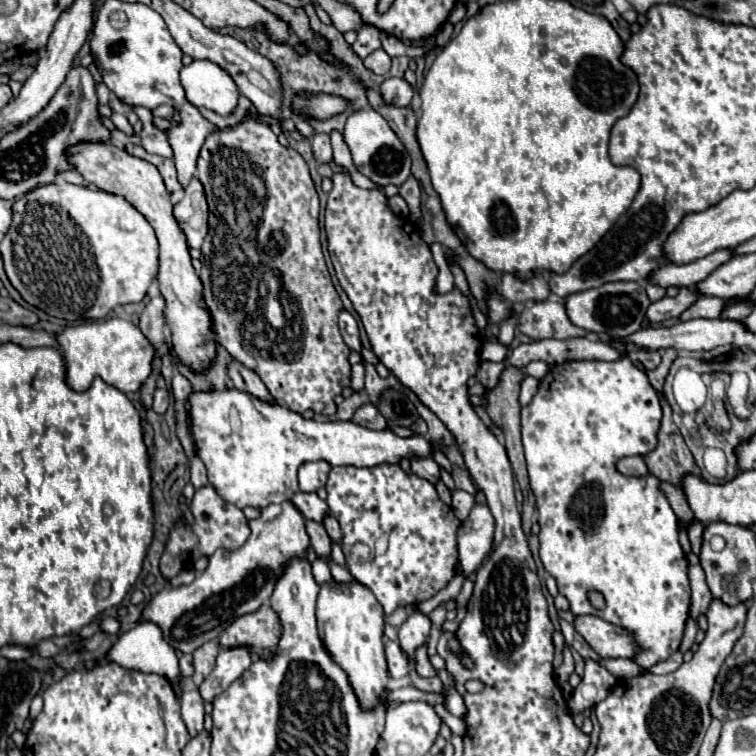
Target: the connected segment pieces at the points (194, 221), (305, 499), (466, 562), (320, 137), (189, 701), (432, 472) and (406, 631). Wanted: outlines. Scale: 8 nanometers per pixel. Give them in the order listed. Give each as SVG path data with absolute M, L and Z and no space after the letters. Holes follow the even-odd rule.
M192 178L184 190L184 198L174 206L174 218L188 238L190 248L200 248L208 232L208 204L200 180Z
M296 492L290 502L298 508L298 512L304 516L304 518L310 518L310 520L316 520L316 522L322 522L322 518L330 512L328 510L328 504L324 500L320 500L314 492L306 494L306 492Z
M476 504L458 532L458 572L468 578L492 550L492 514L486 504ZM462 536L462 550L460 550Z
M314 134L312 138L312 154L318 164L330 164L332 162L332 146L328 134Z
M184 688L180 696L180 706L182 706L182 720L186 724L186 730L190 738L194 738L204 728L204 702L200 700L198 690Z
M412 456L410 460L412 460L412 462L410 462L410 464L412 464L412 472L414 472L416 476L426 478L426 480L430 480L432 484L438 482L438 478L440 478L440 466L438 466L432 458Z
M414 612L412 616L408 616L408 620L398 630L400 648L404 650L406 656L414 658L416 648L426 644L428 634L430 634L430 618L422 612Z

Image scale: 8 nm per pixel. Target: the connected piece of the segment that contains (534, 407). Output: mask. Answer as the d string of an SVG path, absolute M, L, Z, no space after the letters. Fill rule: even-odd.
M628 356L614 360L614 362L602 362L602 360L578 360L578 362L566 362L566 364L556 364L550 368L550 372L540 380L540 388L536 392L536 396L532 398L532 402L528 406L522 408L522 444L524 444L524 452L526 452L526 462L528 462L528 474L530 474L530 486L534 490L536 496L536 506L540 512L538 524L540 524L540 560L544 564L544 570L548 574L554 576L558 590L562 596L566 596L566 600L570 602L570 612L574 616L580 614L594 614L614 626L624 628L628 634L634 636L636 644L638 644L638 654L632 658L640 668L650 668L658 662L664 662L670 654L674 654L682 642L682 634L684 634L684 626L686 626L686 618L688 618L688 608L690 608L690 580L688 580L688 562L686 562L686 554L678 542L678 516L674 514L674 510L670 508L666 496L660 492L658 488L658 478L648 474L648 476L622 476L620 472L616 472L614 464L616 460L624 458L624 456L644 456L648 454L654 446L656 446L656 428L660 428L660 400L656 390L652 388L652 384L648 382L648 376L638 370ZM588 590L598 590L604 594L606 598L606 608L598 610L588 602L586 592Z

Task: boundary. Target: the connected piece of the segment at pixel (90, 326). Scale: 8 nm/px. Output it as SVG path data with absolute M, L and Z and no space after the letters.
M124 318L94 320L85 324L69 325L56 334L60 352L66 364L66 382L72 390L88 390L94 376L100 376L106 384L122 390L136 392L150 376L152 370L152 346L144 340L138 326Z

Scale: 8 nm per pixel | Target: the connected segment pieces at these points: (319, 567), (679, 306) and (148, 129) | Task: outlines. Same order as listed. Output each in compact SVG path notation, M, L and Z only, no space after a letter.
M316 558L312 562L312 572L314 572L314 578L316 578L318 584L322 584L324 580L332 580L330 566L328 566L328 560L326 558Z
M682 288L674 298L670 296L664 296L662 300L658 302L652 302L646 310L646 318L654 324L662 324L664 320L670 320L670 318L678 318L694 300L698 300L696 292L692 292L690 288Z
M134 108L134 112L138 114L138 118L144 124L144 130L140 132L140 144L142 144L142 148L146 152L150 152L150 154L158 154L162 158L172 158L172 148L168 144L166 132L154 126L152 112L148 108Z

